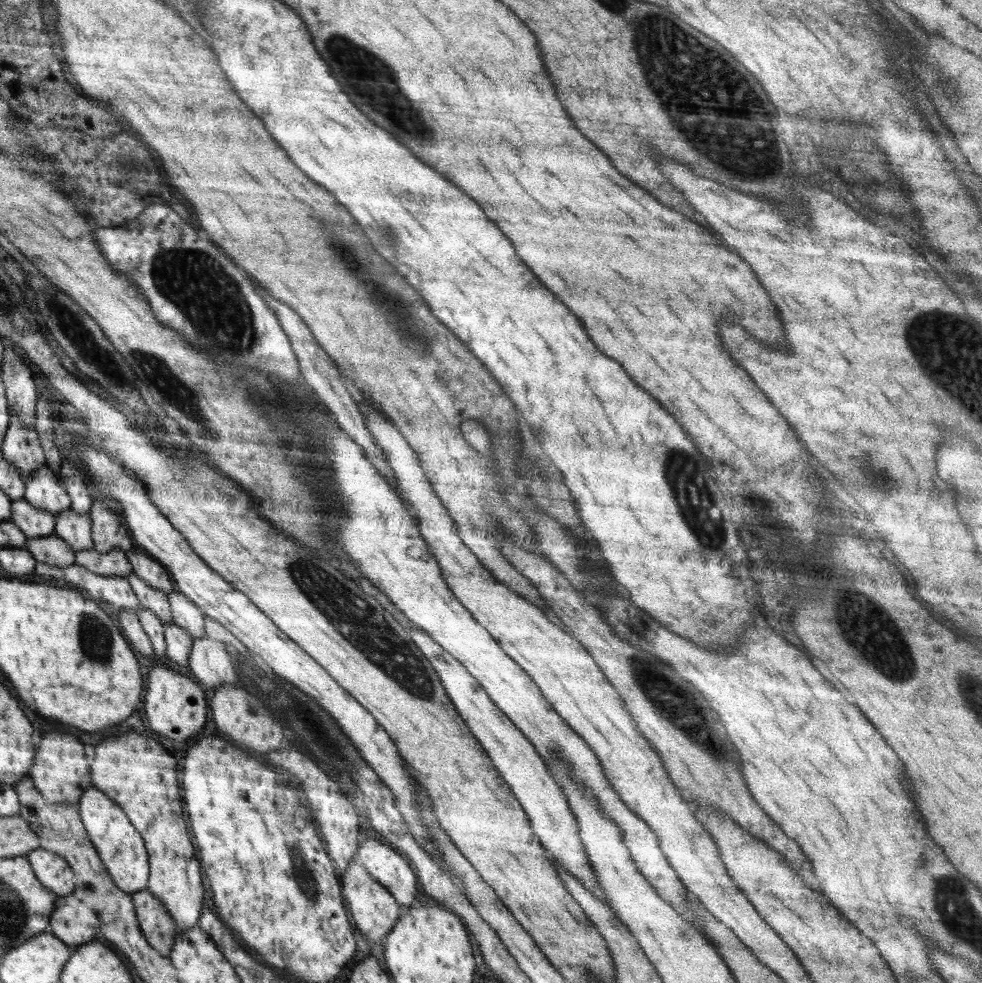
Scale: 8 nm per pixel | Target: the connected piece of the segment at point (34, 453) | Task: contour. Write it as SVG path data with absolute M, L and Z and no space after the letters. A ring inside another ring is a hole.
M18 418L10 420L1 450L6 462L13 463L21 471L24 482L45 466L45 450L35 424L25 426Z

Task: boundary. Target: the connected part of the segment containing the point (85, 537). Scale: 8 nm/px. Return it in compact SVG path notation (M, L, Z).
M72 508L56 515L56 536L68 542L74 553L92 550L91 526L89 514L76 514Z

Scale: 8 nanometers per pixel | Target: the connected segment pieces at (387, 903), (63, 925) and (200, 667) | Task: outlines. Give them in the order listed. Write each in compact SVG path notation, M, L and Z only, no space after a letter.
M357 859L352 860L344 873L340 874L340 881L342 895L348 902L348 910L356 928L364 934L366 940L372 940L378 944L384 941L386 934L394 928L394 924L402 916L402 906L382 884L375 880L372 874L368 874L368 870Z
M66 895L57 901L49 931L67 944L86 944L98 934L100 919L87 903Z
M206 636L193 640L188 658L188 670L202 688L216 690L220 687L235 687L239 682L226 644Z

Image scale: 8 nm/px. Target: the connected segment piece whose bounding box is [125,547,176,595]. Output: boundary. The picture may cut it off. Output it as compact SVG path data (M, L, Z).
M136 547L134 550L125 552L128 555L129 562L133 566L133 574L136 574L146 586L160 590L168 595L176 587L171 580L171 576L156 559L152 559L144 551Z

